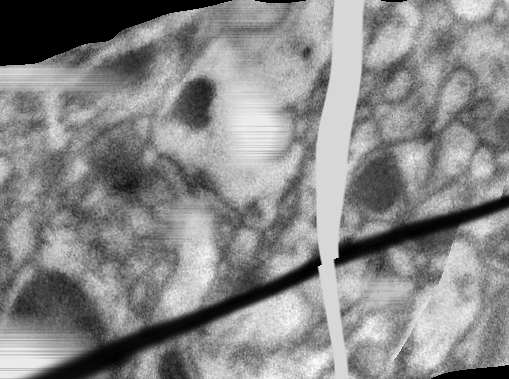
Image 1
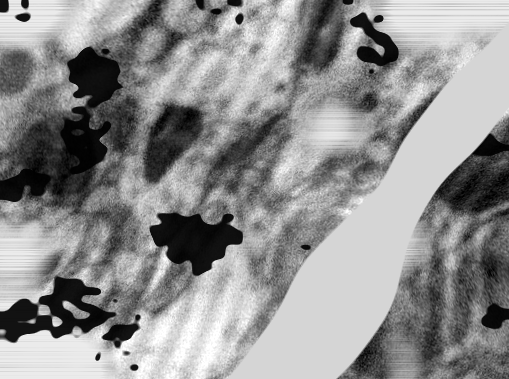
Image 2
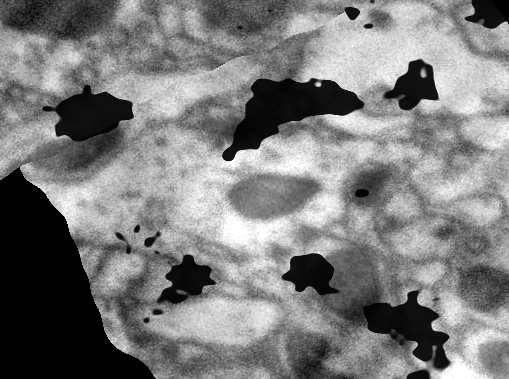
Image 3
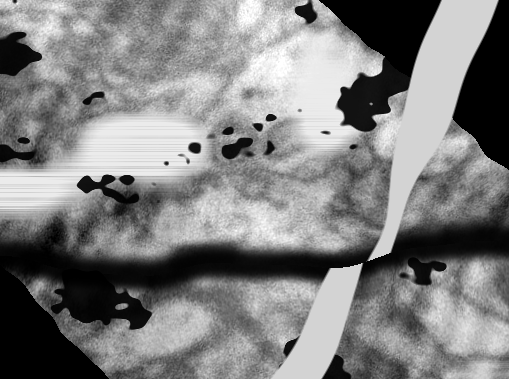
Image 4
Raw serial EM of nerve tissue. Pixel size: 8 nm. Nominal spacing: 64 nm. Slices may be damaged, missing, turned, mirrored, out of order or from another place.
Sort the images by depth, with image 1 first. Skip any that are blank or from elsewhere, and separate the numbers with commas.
1, 3, 2, 4

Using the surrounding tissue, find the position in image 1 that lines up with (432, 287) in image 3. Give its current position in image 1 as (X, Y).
(495, 168)

